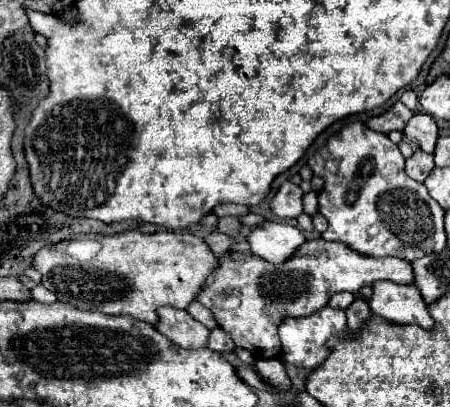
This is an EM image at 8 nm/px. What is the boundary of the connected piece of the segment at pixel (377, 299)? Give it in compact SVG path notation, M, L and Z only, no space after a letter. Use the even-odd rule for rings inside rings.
M376 281L372 285L372 297L368 305L372 307L374 315L380 315L392 323L408 325L416 323L424 329L434 325L426 303L414 285L398 285L392 281Z

